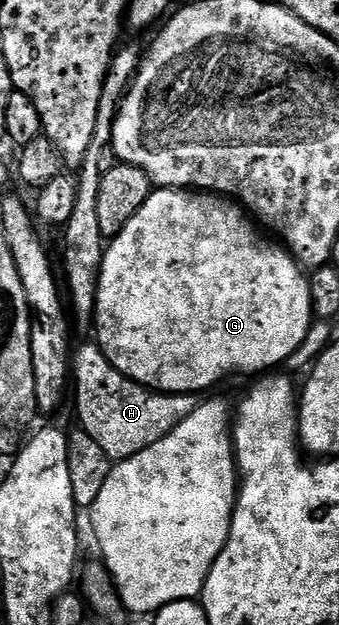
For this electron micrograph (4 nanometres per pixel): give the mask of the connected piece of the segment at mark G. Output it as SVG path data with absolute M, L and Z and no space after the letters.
M155 188L144 203L144 207L140 207L140 211L136 211L136 215L128 219L128 227L124 227L124 231L120 231L120 235L107 244L106 254L102 257L102 273L98 276L96 341L106 353L107 359L132 380L138 381L150 390L159 390L165 394L201 394L202 389L212 388L217 381L222 381L233 373L262 375L267 371L277 370L274 368L285 363L292 355L292 351L296 351L296 347L304 343L316 316L312 307L309 276L294 260L289 249L278 243L273 245L269 241L269 236L266 238L258 234L257 228L259 229L259 226L237 204L231 203L221 195L184 189Z

